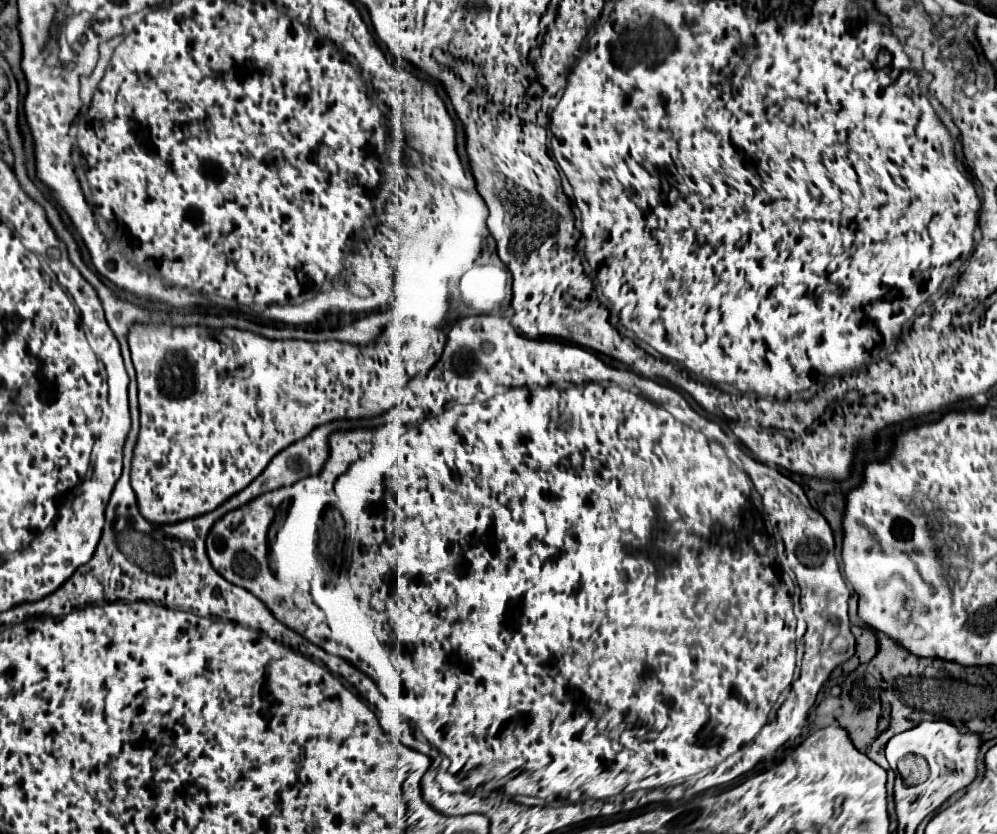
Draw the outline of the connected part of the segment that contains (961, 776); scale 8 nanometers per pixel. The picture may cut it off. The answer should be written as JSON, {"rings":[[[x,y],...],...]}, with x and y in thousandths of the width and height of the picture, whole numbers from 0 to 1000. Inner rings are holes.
{"rings":[[[926,865],[920,872],[895,884],[888,894],[888,906],[893,920],[897,924],[901,923],[906,932],[908,941],[926,936],[926,929],[930,929],[930,917],[928,917],[928,910],[930,910],[933,920],[931,935],[912,946],[924,948],[924,958],[934,958],[934,975],[936,975],[950,956],[970,944],[978,934],[982,896],[984,896],[984,886],[980,881],[964,881],[960,872],[956,872],[950,865]],[[894,900],[900,900],[900,903],[894,903]]]}

